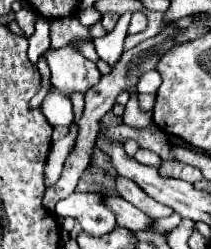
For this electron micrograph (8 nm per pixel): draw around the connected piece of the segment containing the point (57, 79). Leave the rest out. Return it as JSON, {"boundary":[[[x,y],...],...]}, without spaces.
{"boundary":[[[73,47],[47,49],[41,57],[47,59],[47,65],[51,69],[51,85],[67,97],[73,91],[87,93],[87,89],[91,89],[101,79],[97,65],[85,59]]]}

